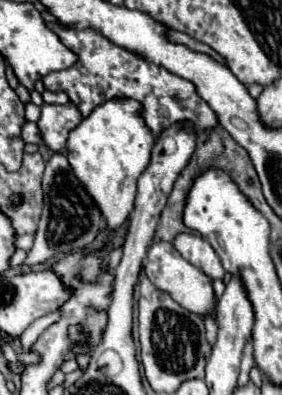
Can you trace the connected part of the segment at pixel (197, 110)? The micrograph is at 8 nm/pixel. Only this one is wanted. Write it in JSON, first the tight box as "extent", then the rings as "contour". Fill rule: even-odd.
{"extent":[43,21,219,135],"contour":[[[47,21],[47,27],[57,33],[63,45],[77,55],[77,63],[71,69],[55,71],[43,77],[45,89],[67,93],[69,99],[79,107],[83,117],[87,117],[87,113],[91,113],[95,105],[101,105],[111,97],[133,97],[143,103],[143,119],[155,135],[163,133],[167,127],[179,121],[189,121],[197,131],[211,129],[219,123],[211,107],[195,93],[195,87],[189,81],[169,73],[159,65],[149,65],[139,55],[113,45],[109,39],[91,29],[69,29],[51,21]]]}

